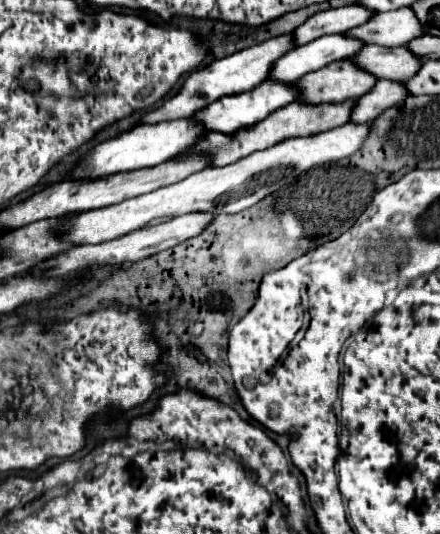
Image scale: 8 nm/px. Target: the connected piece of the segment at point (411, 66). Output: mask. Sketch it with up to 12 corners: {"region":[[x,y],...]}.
{"region":[[363,46],[351,62],[379,80],[407,80],[421,60],[407,48]]}

